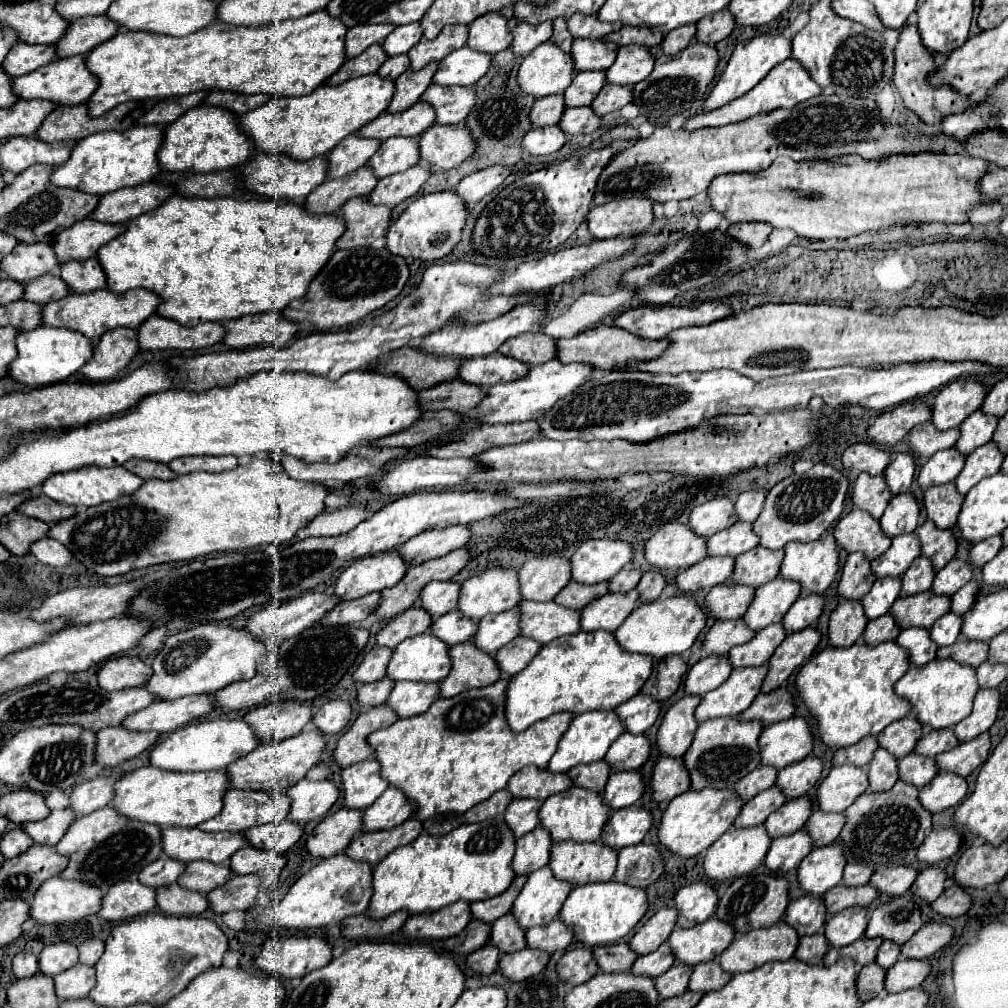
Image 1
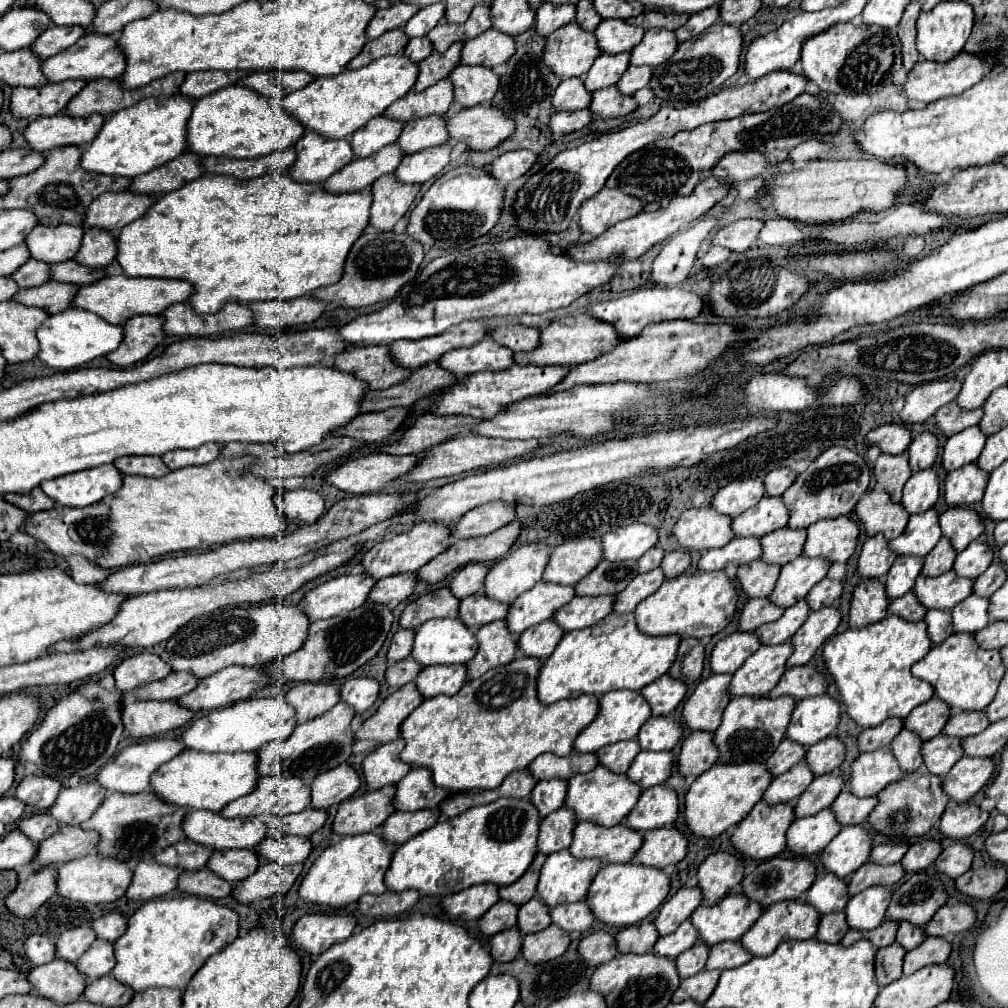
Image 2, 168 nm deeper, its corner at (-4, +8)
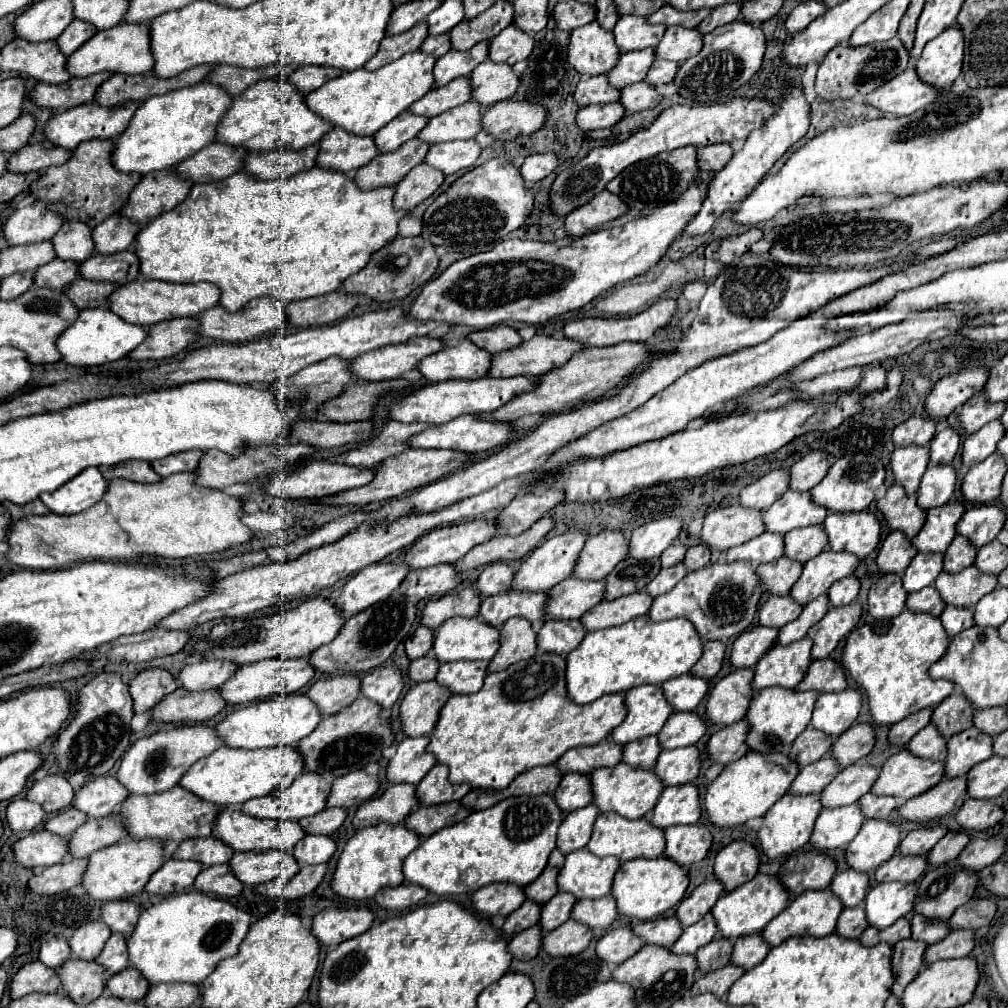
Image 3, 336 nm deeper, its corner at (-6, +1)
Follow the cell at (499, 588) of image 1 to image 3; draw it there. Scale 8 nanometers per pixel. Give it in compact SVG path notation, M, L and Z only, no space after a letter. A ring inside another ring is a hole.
M569 532L569 534L561 534L561 536L553 536L551 540L543 542L541 546L537 546L529 556L523 558L519 570L513 574L513 582L511 582L511 590L515 592L545 592L551 586L555 586L555 582L561 582L563 578L569 578L573 566L575 566L575 558L579 556L579 550L583 548L583 542L587 540L585 534L581 532Z

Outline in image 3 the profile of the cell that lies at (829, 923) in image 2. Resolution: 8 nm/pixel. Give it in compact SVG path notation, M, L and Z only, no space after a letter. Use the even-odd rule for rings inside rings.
M857 906L857 908L845 908L837 920L837 928L835 932L841 936L841 938L851 938L851 940L857 940L859 934L867 928L867 920L863 918L863 908Z

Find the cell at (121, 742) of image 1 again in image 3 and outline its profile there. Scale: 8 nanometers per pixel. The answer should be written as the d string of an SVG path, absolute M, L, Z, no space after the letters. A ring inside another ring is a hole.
M177 688L167 698L151 708L153 722L171 722L171 724L197 724L213 718L221 712L225 702L219 698L219 690L209 692L185 692Z

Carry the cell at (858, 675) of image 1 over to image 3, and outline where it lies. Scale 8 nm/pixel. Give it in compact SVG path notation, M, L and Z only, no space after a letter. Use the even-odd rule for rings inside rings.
M903 610L895 618L869 618L863 626L855 628L841 650L841 664L859 690L867 694L871 720L879 726L891 726L917 710L935 708L953 692L955 686L951 682L931 680L927 674L929 666L945 654L947 646L949 638L943 634L937 618Z

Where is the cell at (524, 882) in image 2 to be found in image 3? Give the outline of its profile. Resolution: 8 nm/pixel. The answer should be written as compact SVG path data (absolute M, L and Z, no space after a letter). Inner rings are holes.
M553 850L551 852L549 862L547 862L543 874L535 882L531 882L531 884L527 884L523 888L527 900L537 902L537 904L543 904L543 902L547 902L557 892L555 890L555 874L559 872L559 866L563 866L563 858L565 856L559 850Z

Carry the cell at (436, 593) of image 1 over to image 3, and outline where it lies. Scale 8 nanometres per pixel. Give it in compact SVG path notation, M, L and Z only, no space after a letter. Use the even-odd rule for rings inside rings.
M495 562L489 564L479 578L475 580L473 588L479 592L479 596L493 596L493 594L501 594L509 590L511 578L513 578L513 566L505 564L505 562Z

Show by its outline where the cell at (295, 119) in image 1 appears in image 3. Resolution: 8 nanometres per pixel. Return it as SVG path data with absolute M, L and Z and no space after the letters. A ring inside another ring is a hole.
M417 52L405 54L399 60L369 72L359 68L355 72L341 74L321 88L309 92L305 102L311 112L319 114L325 122L333 124L335 128L347 130L355 136L373 136L379 128L383 128L389 120L405 112L415 100L425 96L433 86L433 64L435 58Z

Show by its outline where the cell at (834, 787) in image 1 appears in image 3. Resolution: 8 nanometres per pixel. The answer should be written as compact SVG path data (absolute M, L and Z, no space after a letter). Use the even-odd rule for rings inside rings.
M907 750L893 754L881 766L881 774L871 786L871 794L893 796L899 802L905 802L921 792L929 790L943 778L941 762L927 762L911 756Z

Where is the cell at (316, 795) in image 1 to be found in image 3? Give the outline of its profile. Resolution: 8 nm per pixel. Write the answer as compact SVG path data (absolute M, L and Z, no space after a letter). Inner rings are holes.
M363 770L339 776L331 784L331 792L327 796L327 808L351 808L369 800L379 788L377 776L369 776Z

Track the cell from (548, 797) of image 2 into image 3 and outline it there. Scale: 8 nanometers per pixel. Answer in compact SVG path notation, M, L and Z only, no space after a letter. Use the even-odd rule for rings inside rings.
M565 774L553 794L561 812L573 812L591 804L591 786L587 786L587 776Z

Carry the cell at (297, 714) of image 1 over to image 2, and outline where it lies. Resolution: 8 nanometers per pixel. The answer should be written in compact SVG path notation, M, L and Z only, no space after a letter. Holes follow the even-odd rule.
M317 681L317 683L297 683L287 695L287 703L297 709L297 721L305 723L309 719L319 717L321 713L329 711L333 705L339 703L339 685L331 681Z

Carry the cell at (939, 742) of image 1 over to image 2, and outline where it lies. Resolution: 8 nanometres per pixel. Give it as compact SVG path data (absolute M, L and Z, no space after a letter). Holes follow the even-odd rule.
M957 711L951 715L943 733L965 739L985 731L987 727L989 727L989 721L985 719L985 711Z

